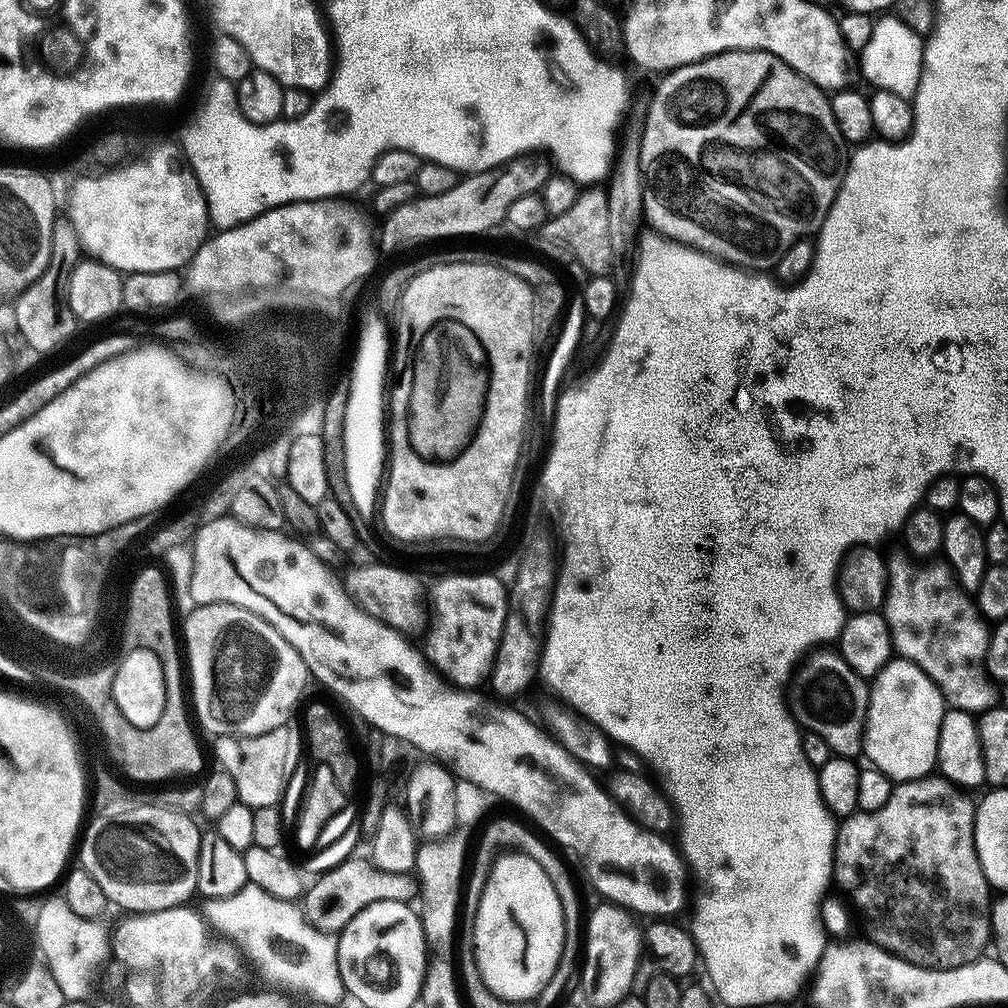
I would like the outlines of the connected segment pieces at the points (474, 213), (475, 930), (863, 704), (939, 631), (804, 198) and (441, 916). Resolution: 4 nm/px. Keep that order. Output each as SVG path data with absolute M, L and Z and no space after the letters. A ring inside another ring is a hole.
M518 158L507 166L491 172L478 172L465 175L457 179L453 188L446 190L446 194L434 194L433 196L417 195L408 200L402 206L391 209L380 228L380 248L384 252L396 252L399 248L408 248L411 244L424 244L427 240L448 240L451 236L480 236L491 228L505 223L510 205L518 198L539 193L543 186L546 173L536 164L527 164L529 161Z
M504 850L497 855L488 869L488 881L484 883L470 931L481 980L498 998L533 1001L544 986L553 983L554 970L564 949L564 915L562 902L558 902L558 894L554 890L554 882L550 882L546 870L542 870L534 858L515 850Z
M816 650L801 663L790 685L790 707L801 729L826 738L834 756L856 758L864 750L870 684L836 650ZM832 651L832 652L828 652Z
M904 554L897 560L888 560L888 593L882 611L890 626L892 647L903 659L914 662L935 682L938 690L944 695L944 702L948 708L966 710L973 714L986 712L998 704L996 692L992 689L993 683L988 679L984 667L984 659L988 653L989 625L976 609L975 599L956 583L956 578L947 563L932 563L936 562L917 566Z
M740 50L723 52L693 64L665 72L659 77L660 85L648 104L648 113L644 116L644 128L640 132L640 180L644 183L644 214L647 227L670 240L677 240L687 248L697 248L707 256L714 256L726 264L749 270L772 270L790 246L798 240L819 233L822 222L834 202L844 180L844 170L848 167L849 149L834 122L834 112L829 93L814 82L802 78L786 62L774 58L769 52Z
M459 834L450 835L443 840L421 843L416 849L414 876L418 881L418 911L428 955L433 960L445 959L444 948L452 953L457 951L456 920L458 924L458 917L462 912L462 889L466 884L466 861L469 856L470 844L468 848L467 842Z

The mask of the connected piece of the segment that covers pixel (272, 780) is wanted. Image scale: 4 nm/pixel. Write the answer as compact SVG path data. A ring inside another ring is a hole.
M289 722L274 730L266 730L266 734L257 736L217 736L211 741L216 751L219 767L230 778L234 778L236 798L248 808L277 806L300 764L300 748L302 752L302 728L299 723Z

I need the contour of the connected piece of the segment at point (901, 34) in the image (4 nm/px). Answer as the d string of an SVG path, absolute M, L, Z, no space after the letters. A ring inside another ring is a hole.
M884 14L873 23L870 30L870 42L858 54L860 72L873 85L875 91L890 90L890 94L898 94L898 98L912 100L916 95L922 66L924 65L925 37L920 36L906 22L902 22L895 14Z

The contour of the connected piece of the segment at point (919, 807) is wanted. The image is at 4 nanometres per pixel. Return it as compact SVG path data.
M939 774L925 776L922 780L905 780L893 787L890 799L886 801L886 806L882 806L882 810L873 812L857 810L839 825L836 833L835 883L837 885L840 883L852 895L853 900L868 919L868 924L872 927L871 943L877 944L878 947L888 952L893 952L895 956L901 956L903 960L909 960L911 964L922 964L925 968L957 968L981 959L985 955L984 947L987 944L989 947L992 936L994 892L988 885L986 874L983 873L982 866L979 865L978 854L975 852L976 804L973 798L971 800L968 796L971 795L965 794Z

